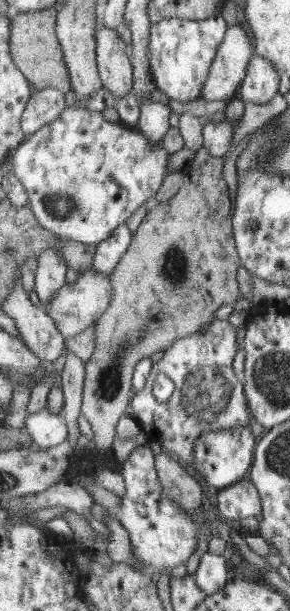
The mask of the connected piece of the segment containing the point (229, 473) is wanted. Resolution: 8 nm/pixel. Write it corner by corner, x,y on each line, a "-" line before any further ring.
248,426
209,431
196,440
193,453
195,469
205,478
207,485
213,485
221,492
250,474
251,467
255,462
256,446
256,437

